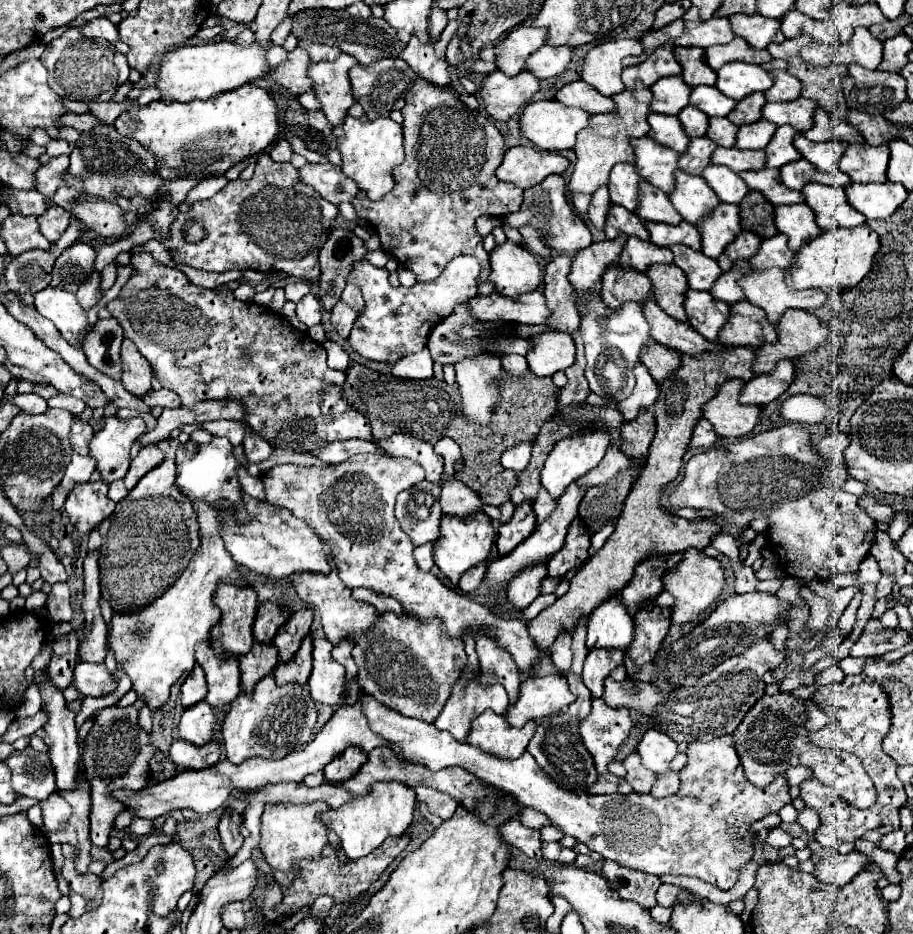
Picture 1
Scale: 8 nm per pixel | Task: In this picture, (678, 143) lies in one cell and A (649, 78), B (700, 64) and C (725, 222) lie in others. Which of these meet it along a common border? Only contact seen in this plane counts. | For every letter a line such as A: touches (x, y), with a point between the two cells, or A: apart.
A: apart
B: apart
C: apart

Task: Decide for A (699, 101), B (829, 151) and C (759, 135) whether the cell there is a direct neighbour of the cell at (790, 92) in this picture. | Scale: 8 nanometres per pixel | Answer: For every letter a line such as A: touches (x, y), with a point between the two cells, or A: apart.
A: apart
B: apart
C: apart

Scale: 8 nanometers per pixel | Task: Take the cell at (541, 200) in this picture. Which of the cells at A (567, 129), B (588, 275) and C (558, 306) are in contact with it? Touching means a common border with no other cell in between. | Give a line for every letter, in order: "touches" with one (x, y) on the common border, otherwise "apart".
A: apart
B: touches (582, 248)
C: touches (563, 254)

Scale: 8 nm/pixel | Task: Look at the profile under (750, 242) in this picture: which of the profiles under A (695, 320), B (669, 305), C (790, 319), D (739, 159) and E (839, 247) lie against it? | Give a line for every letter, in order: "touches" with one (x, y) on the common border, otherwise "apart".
A: apart
B: apart
C: apart
D: apart
E: apart

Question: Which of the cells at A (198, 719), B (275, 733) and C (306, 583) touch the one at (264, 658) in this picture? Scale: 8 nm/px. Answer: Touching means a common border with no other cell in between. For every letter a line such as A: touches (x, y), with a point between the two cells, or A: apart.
A: apart
B: touches (256, 682)
C: apart

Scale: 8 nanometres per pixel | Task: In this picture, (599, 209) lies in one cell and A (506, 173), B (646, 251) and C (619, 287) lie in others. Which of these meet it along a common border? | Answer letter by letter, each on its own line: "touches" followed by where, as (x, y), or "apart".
A: apart
B: apart
C: apart

